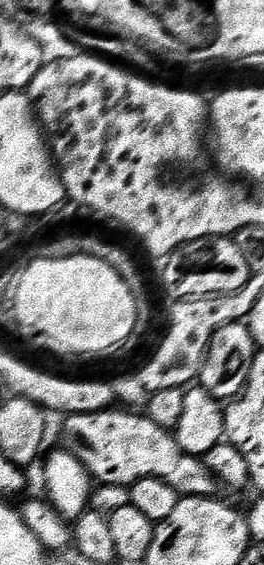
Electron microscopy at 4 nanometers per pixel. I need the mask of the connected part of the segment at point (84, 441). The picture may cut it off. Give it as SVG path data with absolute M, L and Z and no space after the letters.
M93 412L92 414L67 415L65 447L77 456L80 463L90 471L91 477L102 484L123 484L129 486L140 482L140 478L160 478L177 490L179 497L208 496L213 497L219 491L218 479L208 470L205 459L188 454L178 445L177 440L167 429L161 428L150 420L146 414L137 416L134 412Z

